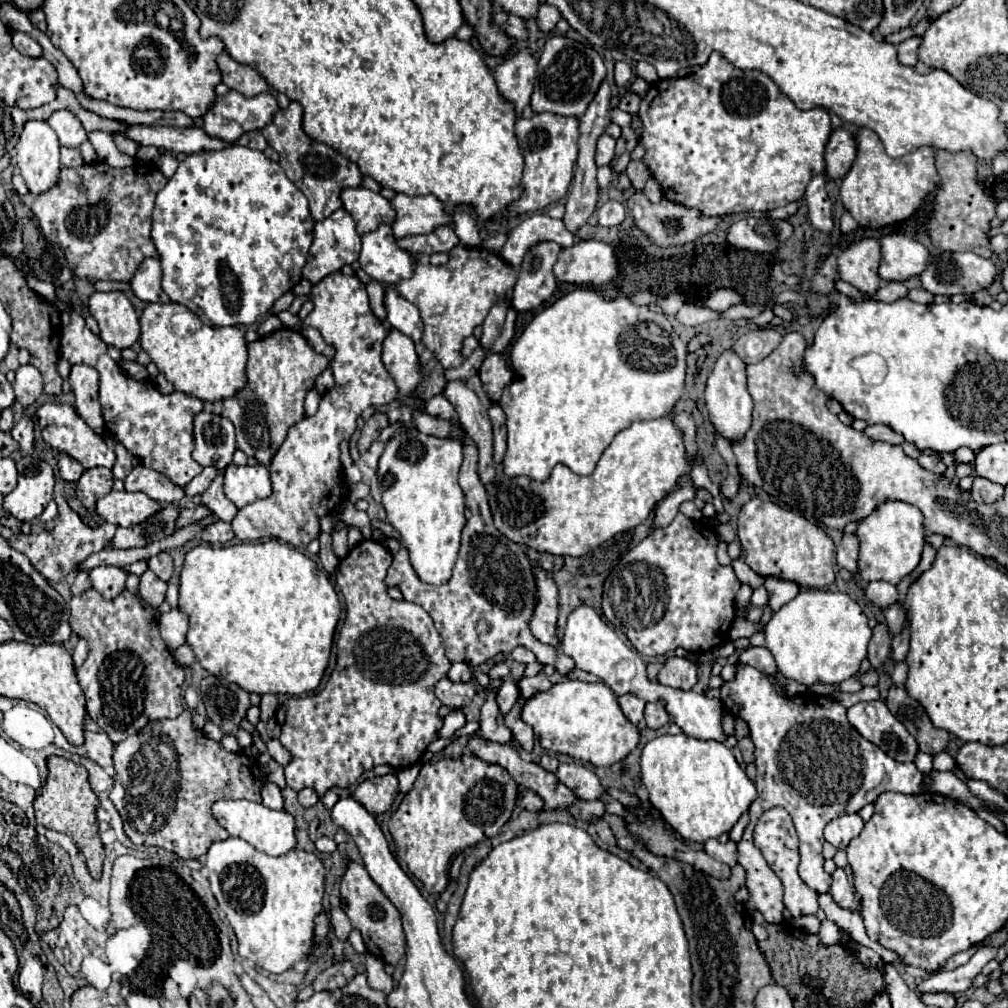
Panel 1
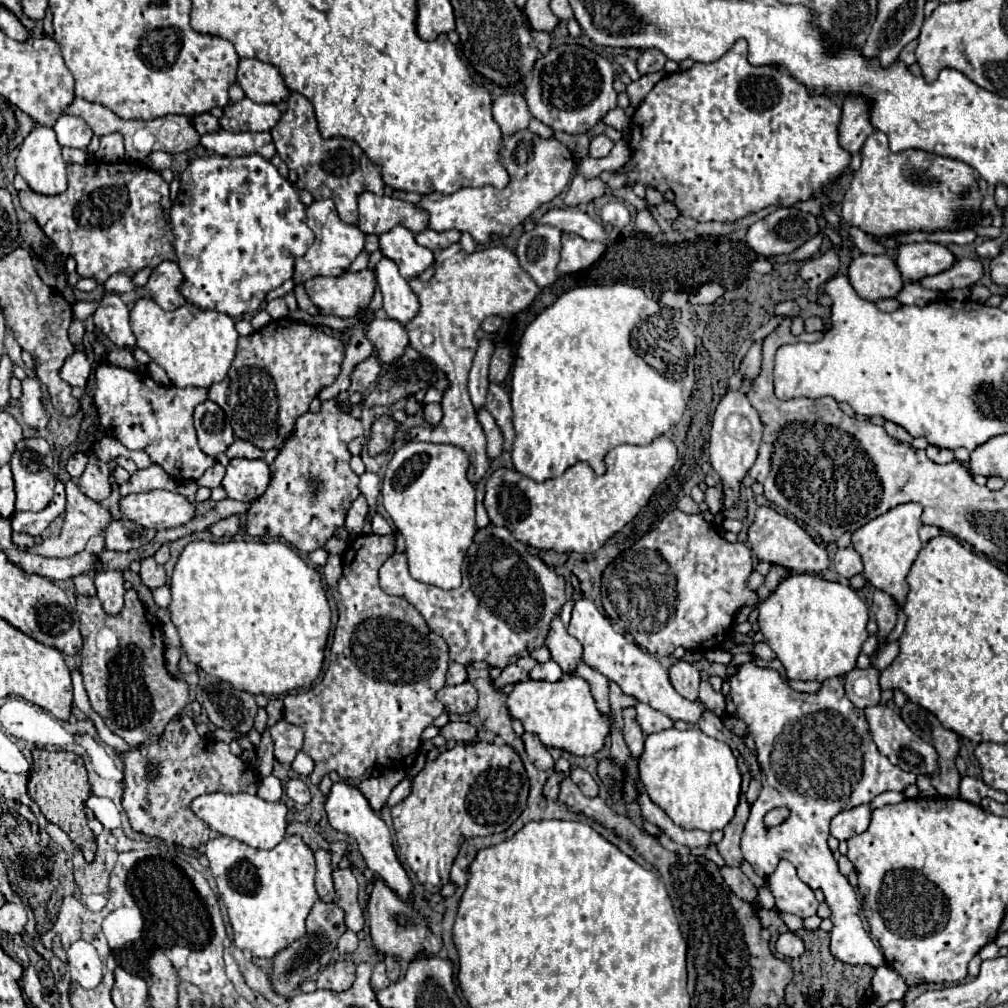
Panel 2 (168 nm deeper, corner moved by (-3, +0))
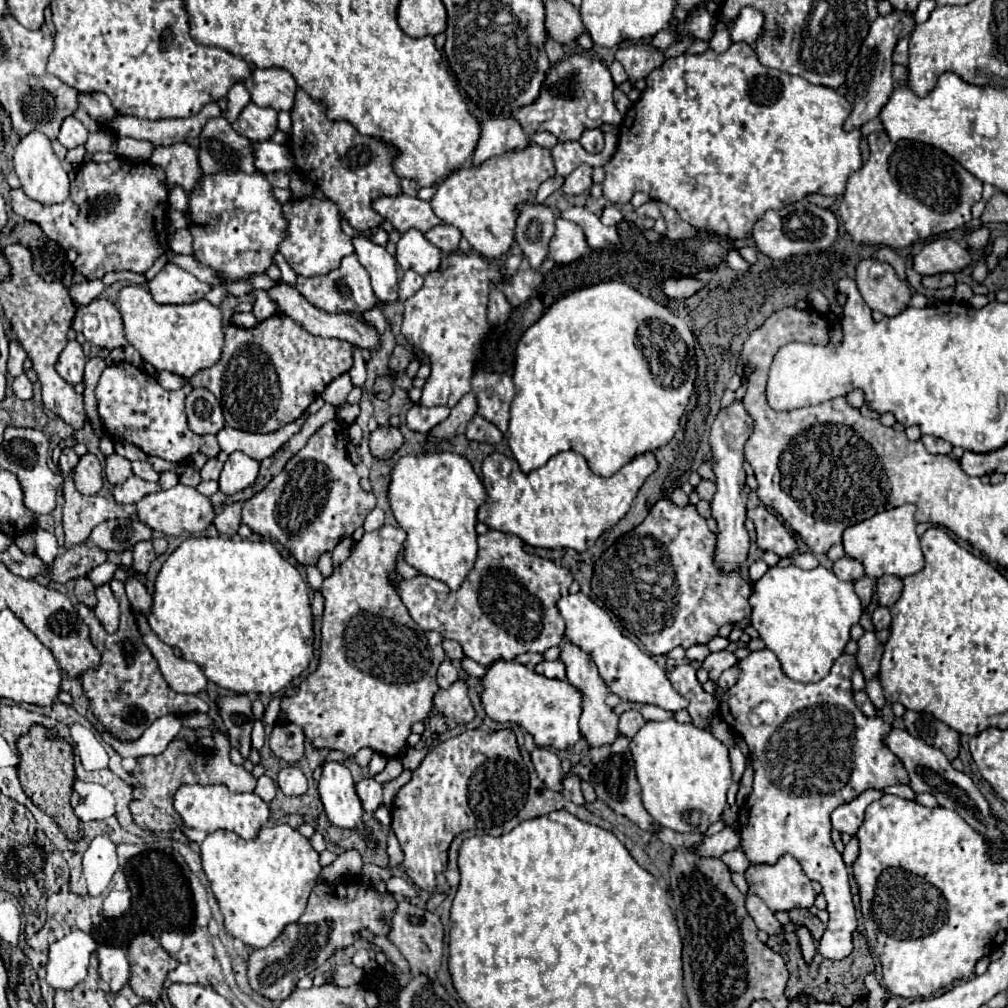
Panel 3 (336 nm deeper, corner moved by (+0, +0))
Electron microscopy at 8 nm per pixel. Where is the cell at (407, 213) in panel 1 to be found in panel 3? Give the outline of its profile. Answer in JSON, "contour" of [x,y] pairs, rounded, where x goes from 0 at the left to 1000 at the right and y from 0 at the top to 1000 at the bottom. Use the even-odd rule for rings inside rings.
{"contour":[[[523,144],[523,148],[519,148],[519,150],[505,150],[501,154],[481,160],[477,166],[459,166],[451,174],[443,176],[436,184],[434,191],[430,193],[428,205],[439,221],[451,223],[475,253],[479,253],[481,257],[497,257],[499,253],[505,251],[505,247],[511,239],[509,237],[509,227],[511,227],[511,217],[513,217],[511,203],[517,199],[529,199],[535,184],[549,174],[551,174],[551,166],[549,166],[547,150],[539,148],[535,144]]]}

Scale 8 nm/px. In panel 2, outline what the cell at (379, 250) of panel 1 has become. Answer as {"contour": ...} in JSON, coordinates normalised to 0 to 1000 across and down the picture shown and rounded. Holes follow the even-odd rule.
{"contour":[[[391,225],[389,229],[379,231],[377,249],[381,255],[393,259],[401,277],[417,273],[431,259],[431,251],[423,245],[417,245],[411,239],[411,231],[407,231],[403,225]]]}

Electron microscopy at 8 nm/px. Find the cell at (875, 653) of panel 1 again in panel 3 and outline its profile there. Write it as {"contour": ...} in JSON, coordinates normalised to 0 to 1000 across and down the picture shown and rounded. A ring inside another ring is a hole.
{"contour":[[[876,570],[876,572],[872,572],[870,574],[870,584],[868,584],[870,598],[878,600],[878,602],[884,602],[892,594],[894,584],[896,584],[894,572],[888,572],[888,570]]]}

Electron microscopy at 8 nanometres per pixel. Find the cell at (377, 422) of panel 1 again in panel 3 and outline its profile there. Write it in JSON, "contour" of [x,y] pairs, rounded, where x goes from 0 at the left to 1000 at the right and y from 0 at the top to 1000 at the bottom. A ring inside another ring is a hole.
{"contour":[[[388,422],[374,424],[366,436],[368,451],[374,455],[388,455],[398,441],[400,441],[400,432],[394,424]]]}

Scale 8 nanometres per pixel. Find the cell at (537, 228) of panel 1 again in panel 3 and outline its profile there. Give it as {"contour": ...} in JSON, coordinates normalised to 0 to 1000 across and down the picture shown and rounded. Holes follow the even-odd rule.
{"contour":[[[566,205],[566,207],[559,209],[557,215],[572,221],[578,227],[578,231],[582,235],[582,243],[586,247],[608,247],[614,241],[612,225],[598,223],[594,219],[594,215],[580,205]]]}

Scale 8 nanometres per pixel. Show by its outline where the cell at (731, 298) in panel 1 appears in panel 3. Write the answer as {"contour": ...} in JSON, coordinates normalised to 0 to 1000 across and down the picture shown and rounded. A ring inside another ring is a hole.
{"contour":[[[676,275],[676,277],[660,277],[660,279],[656,279],[656,289],[662,295],[668,295],[668,297],[686,295],[695,285],[699,285],[699,281],[695,281],[695,279],[688,277],[688,275]]]}

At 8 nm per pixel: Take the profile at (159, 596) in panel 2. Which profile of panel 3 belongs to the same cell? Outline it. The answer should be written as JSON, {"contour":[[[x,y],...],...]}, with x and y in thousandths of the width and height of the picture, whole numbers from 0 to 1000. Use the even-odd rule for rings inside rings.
{"contour":[[[106,557],[106,559],[100,559],[100,561],[92,563],[92,564],[86,568],[86,572],[88,572],[88,576],[90,576],[94,582],[98,582],[98,580],[104,580],[104,578],[108,578],[108,576],[112,574],[114,564],[116,564],[116,561],[110,559],[110,557]]]}

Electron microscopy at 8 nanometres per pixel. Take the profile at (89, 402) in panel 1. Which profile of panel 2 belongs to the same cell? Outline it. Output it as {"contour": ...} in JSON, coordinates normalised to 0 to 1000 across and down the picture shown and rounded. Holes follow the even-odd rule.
{"contour":[[[73,350],[65,360],[63,360],[63,364],[62,364],[62,368],[60,368],[60,372],[62,372],[62,376],[65,378],[65,380],[69,380],[69,382],[73,382],[73,384],[79,384],[79,386],[83,386],[85,384],[85,378],[87,378],[87,374],[89,374],[89,370],[91,370],[91,362],[89,362],[89,358],[85,356],[85,352],[83,350]]]}

